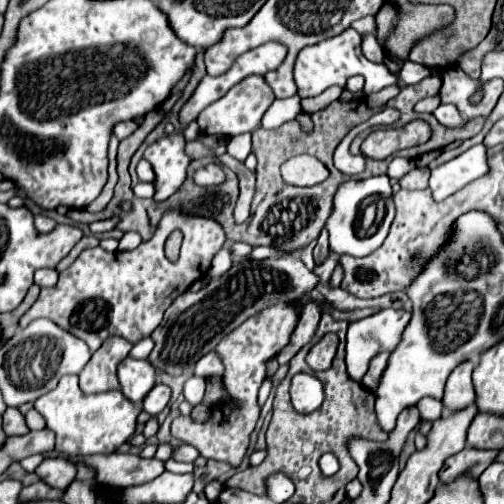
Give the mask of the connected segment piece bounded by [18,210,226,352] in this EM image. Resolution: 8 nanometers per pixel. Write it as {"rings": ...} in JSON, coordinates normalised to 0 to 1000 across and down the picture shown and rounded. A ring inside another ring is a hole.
{"rings":[[[329,417],[306,468],[294,480],[282,480],[274,492],[254,496],[254,500],[238,500],[238,496],[210,500],[206,492],[190,488],[190,492],[163,500],[143,520],[143,528],[135,528],[127,540],[119,540],[111,567],[83,571],[83,579],[79,579],[75,595],[63,603],[63,611],[36,635],[36,647],[48,651],[48,647],[56,647],[60,635],[95,631],[107,643],[115,643],[119,651],[127,651],[131,659],[167,675],[183,698],[190,698],[214,667],[238,667],[238,671],[250,671],[254,679],[270,683],[274,675],[298,667],[310,655],[310,647],[321,639],[329,611],[341,603],[341,595],[353,583],[369,579],[389,556],[409,548],[409,540],[421,524],[421,508],[444,484],[448,484],[448,468],[444,468],[440,448],[429,437],[409,433],[409,429],[369,429],[357,417]],[[349,452],[365,464],[365,480],[361,480],[361,496],[357,496],[353,516],[337,520],[325,508],[325,480],[337,468],[337,460]]]}

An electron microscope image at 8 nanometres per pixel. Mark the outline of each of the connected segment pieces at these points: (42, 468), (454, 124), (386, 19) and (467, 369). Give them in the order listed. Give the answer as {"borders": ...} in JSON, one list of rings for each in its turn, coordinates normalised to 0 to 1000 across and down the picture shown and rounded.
{"borders":[[[[95,909],[87,913],[75,929],[71,940],[79,944],[83,956],[91,956],[99,968],[115,968],[115,972],[131,972],[143,952],[151,948],[151,929],[143,929],[143,921],[135,913],[123,909]]],[[[871,210],[861,222],[865,238],[877,246],[877,250],[889,250],[889,254],[917,254],[921,250],[921,238],[913,234],[909,218],[901,210]]],[[[770,8],[750,24],[750,32],[746,32],[746,48],[750,48],[750,83],[762,83],[762,75],[770,71],[770,63],[782,56],[786,40],[790,40],[790,28],[786,28],[786,20],[782,20],[778,12],[770,12]]],[[[925,714],[921,722],[909,722],[897,742],[889,746],[885,758],[885,778],[881,778],[881,817],[905,817],[917,813],[933,802],[940,802],[940,766],[937,766],[937,734],[940,722]]]]}

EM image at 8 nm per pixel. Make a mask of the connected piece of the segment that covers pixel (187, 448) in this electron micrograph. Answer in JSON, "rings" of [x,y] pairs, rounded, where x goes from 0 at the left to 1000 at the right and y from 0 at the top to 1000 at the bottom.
{"rings":[[[357,881],[357,885],[345,885],[345,897],[341,897],[341,913],[353,913],[353,917],[385,917],[393,909],[393,893],[377,881]]]}

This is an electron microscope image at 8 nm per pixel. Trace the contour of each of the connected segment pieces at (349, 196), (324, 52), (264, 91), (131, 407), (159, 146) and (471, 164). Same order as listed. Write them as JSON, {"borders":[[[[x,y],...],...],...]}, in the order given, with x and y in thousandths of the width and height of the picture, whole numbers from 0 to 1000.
{"borders":[[[[766,345],[726,357],[690,357],[675,365],[675,373],[667,377],[663,413],[647,440],[647,456],[655,460],[655,496],[667,504],[730,508],[762,480],[778,437],[782,437],[782,397],[774,357]]],[[[687,56],[675,71],[659,71],[651,79],[639,79],[635,87],[595,99],[595,107],[587,115],[587,131],[583,131],[583,159],[587,159],[587,175],[591,175],[587,187],[595,194],[631,190],[663,167],[683,171],[687,159],[702,147],[718,147],[726,155],[722,190],[734,190],[738,183],[754,183],[766,171],[790,167],[786,147],[770,143],[770,135],[762,127],[746,127],[746,123],[734,123],[722,115],[722,107],[714,99],[714,67],[702,56]]],[[[492,151],[480,163],[472,163],[464,175],[456,175],[437,198],[405,214],[393,226],[389,242],[397,246],[397,258],[405,266],[472,270],[484,262],[504,262],[516,250],[516,238],[540,202],[544,202],[544,187],[540,187],[540,175],[528,167],[524,151]]],[[[155,746],[119,750],[115,766],[67,798],[67,810],[87,825],[91,849],[111,861],[111,893],[131,901],[222,901],[238,889],[270,849],[278,806],[262,802],[238,774],[167,782],[155,766]]],[[[341,266],[341,270],[317,274],[286,302],[286,313],[302,325],[310,345],[306,353],[310,401],[337,393],[369,353],[369,333],[377,325],[377,313],[365,302],[365,286],[369,278],[361,266]]],[[[960,286],[937,290],[933,298],[917,302],[901,317],[869,329],[853,345],[849,373],[857,377],[861,397],[881,397],[893,385],[901,385],[909,373],[933,359],[958,349],[968,341],[964,325],[964,294]]]]}

